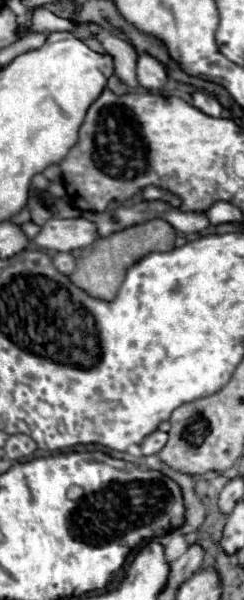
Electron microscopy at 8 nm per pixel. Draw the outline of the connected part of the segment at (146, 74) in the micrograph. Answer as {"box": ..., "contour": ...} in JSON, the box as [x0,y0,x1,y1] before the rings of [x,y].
{"box":[137,52,167,90],"contour":[[[143,52],[137,60],[137,80],[147,90],[161,90],[167,84],[165,66],[155,56]]]}

